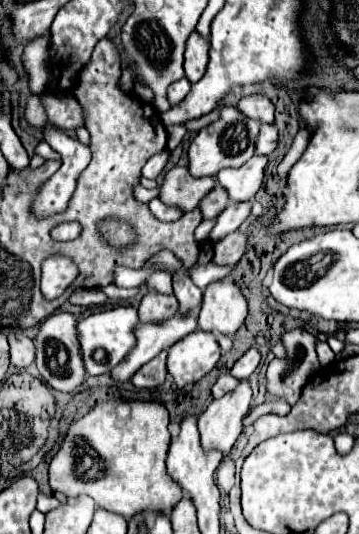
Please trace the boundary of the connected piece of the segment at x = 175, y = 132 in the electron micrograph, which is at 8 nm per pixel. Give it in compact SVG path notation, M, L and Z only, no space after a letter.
M174 124L174 126L168 126L166 130L168 130L168 150L174 150L182 142L186 128L182 124Z

